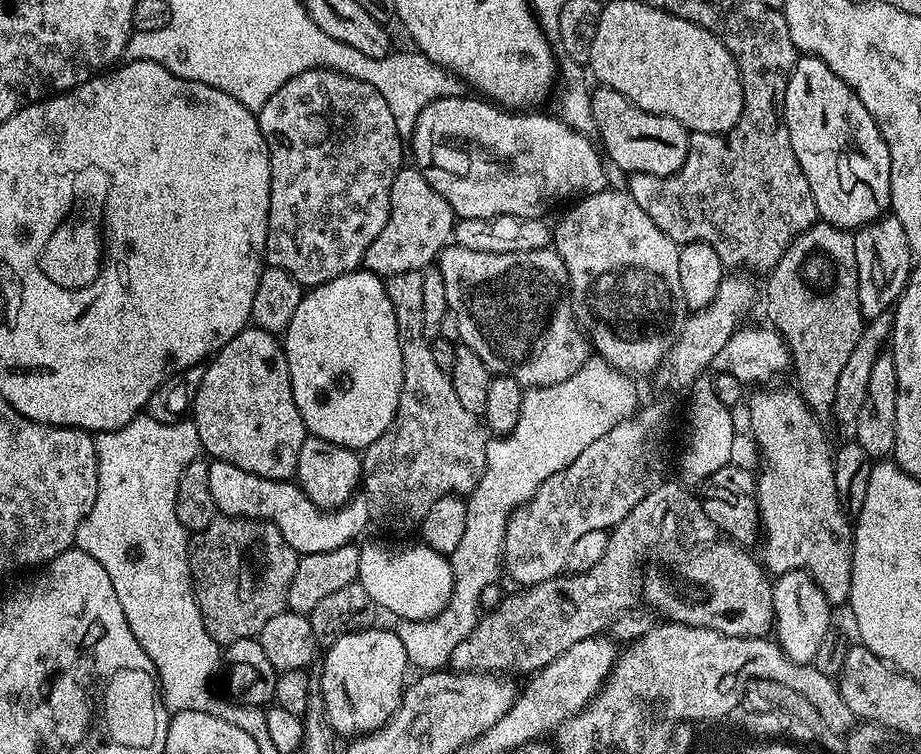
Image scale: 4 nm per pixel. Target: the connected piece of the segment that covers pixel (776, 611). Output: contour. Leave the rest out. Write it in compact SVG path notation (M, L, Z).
M781 572L775 577L772 585L774 639L794 662L810 664L815 661L818 646L822 646L826 634L833 627L832 612L833 605L807 572Z

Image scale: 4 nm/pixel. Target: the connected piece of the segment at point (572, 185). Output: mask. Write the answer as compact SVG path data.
M461 94L430 102L418 114L410 141L410 156L416 159L413 160L415 167L446 198L459 219L517 216L539 220L547 217L548 208L555 204L567 205L609 187L605 157L589 137L574 131L555 115L543 116L540 110L505 110L487 99L472 96Z

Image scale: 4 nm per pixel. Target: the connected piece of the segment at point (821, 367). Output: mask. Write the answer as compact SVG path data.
M817 222L807 228L784 251L782 258L767 273L768 285L762 288L762 304L768 311L767 323L780 333L784 345L788 347L791 367L796 368L796 384L804 401L813 413L831 413L836 397L838 378L846 370L846 361L854 351L854 342L858 342L865 319L858 306L858 262L854 250L855 235L851 231L835 228L833 224Z

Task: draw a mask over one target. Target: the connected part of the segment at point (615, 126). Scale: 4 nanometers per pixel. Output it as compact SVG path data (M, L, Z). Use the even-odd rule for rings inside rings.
M603 86L592 88L592 110L599 143L602 148L604 143L603 151L607 159L611 163L613 160L624 174L637 172L669 176L680 169L682 162L686 162L690 133L674 118L642 110L631 104L625 96L618 94L618 90Z

